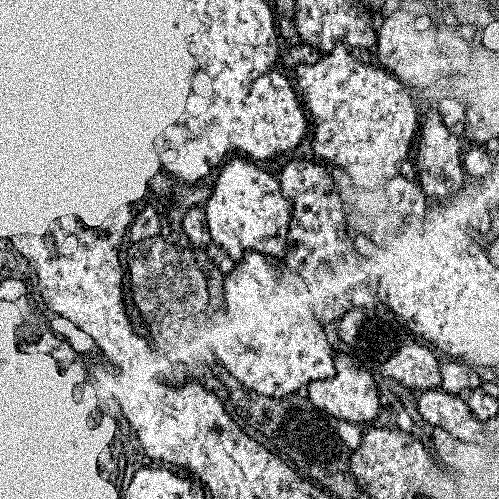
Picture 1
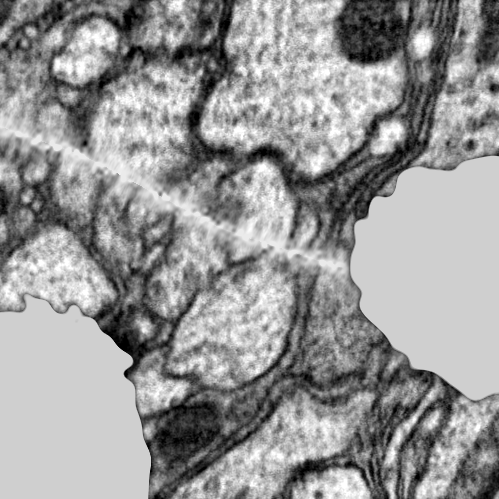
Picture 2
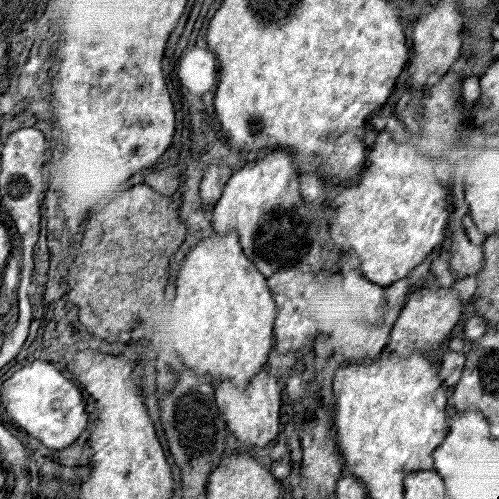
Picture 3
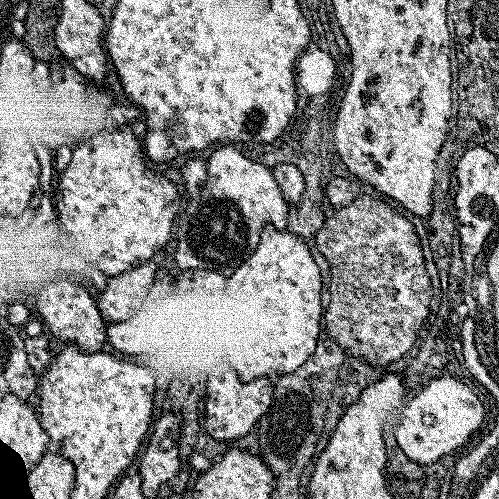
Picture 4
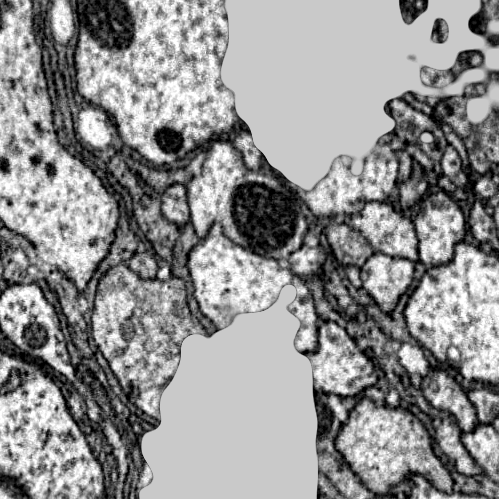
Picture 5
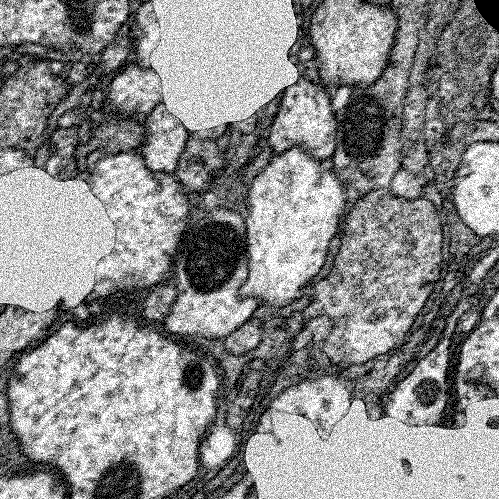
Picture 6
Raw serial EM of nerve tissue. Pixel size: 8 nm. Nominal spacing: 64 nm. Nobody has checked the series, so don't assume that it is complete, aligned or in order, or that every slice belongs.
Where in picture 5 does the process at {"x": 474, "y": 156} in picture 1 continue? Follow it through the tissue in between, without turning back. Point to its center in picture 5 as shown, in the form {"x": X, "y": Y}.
{"x": 484, "y": 189}

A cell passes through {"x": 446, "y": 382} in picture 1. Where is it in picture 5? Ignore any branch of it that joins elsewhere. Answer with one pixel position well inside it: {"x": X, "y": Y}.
{"x": 488, "y": 404}

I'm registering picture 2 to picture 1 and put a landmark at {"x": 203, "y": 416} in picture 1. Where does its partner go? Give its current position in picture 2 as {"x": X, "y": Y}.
{"x": 292, "y": 414}

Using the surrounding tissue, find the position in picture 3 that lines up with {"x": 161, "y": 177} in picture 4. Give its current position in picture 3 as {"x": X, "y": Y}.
{"x": 342, "y": 184}

